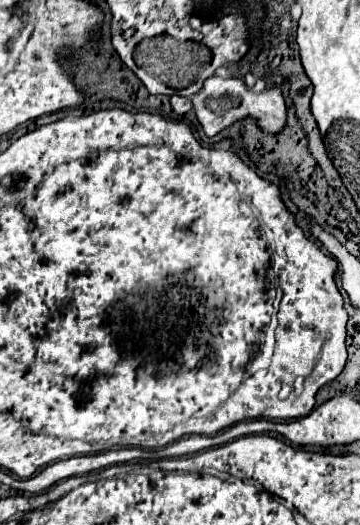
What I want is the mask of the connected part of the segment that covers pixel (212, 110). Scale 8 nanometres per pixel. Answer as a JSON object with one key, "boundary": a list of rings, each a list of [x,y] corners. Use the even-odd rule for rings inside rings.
{"boundary":[[[214,75],[204,83],[202,91],[192,97],[192,103],[194,103],[194,113],[208,137],[218,135],[220,131],[224,131],[226,127],[232,127],[240,119],[254,119],[256,125],[270,135],[274,133],[278,135],[286,127],[286,101],[280,87],[270,87],[260,93],[254,93],[250,87],[246,87],[242,79],[236,79],[236,77],[224,79]]]}

